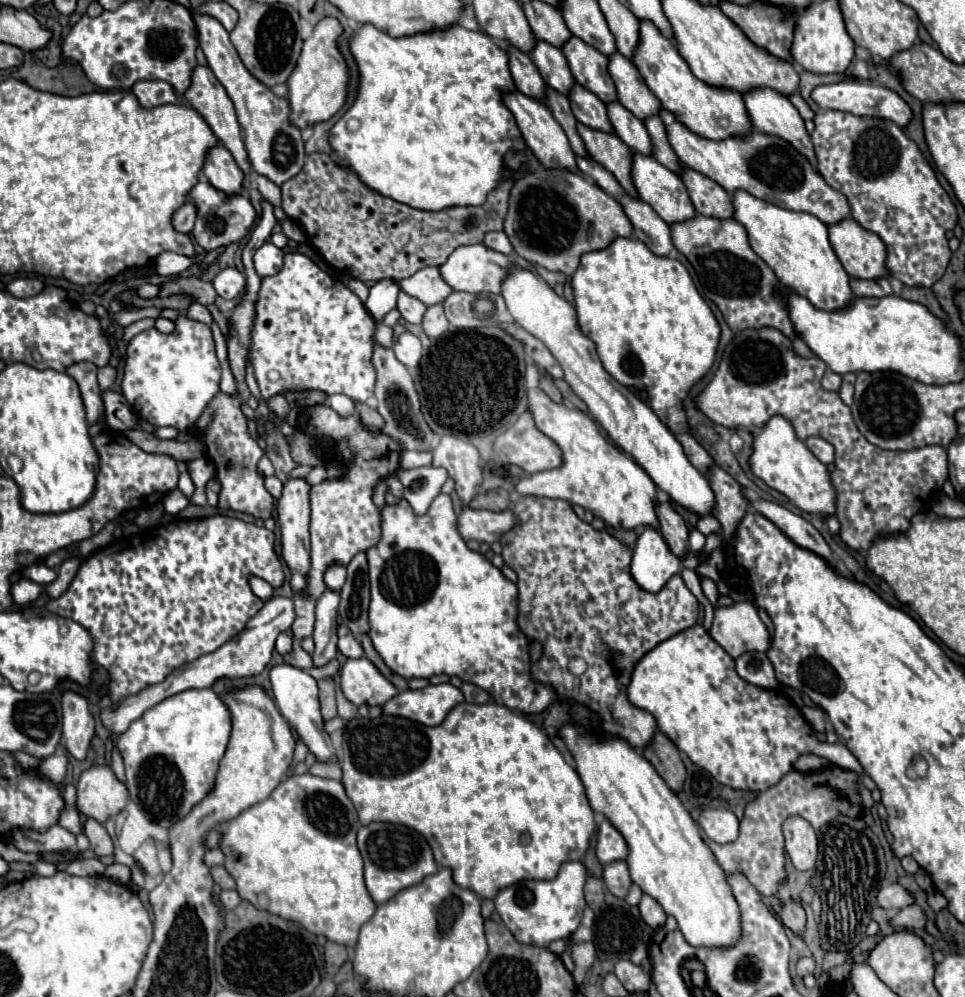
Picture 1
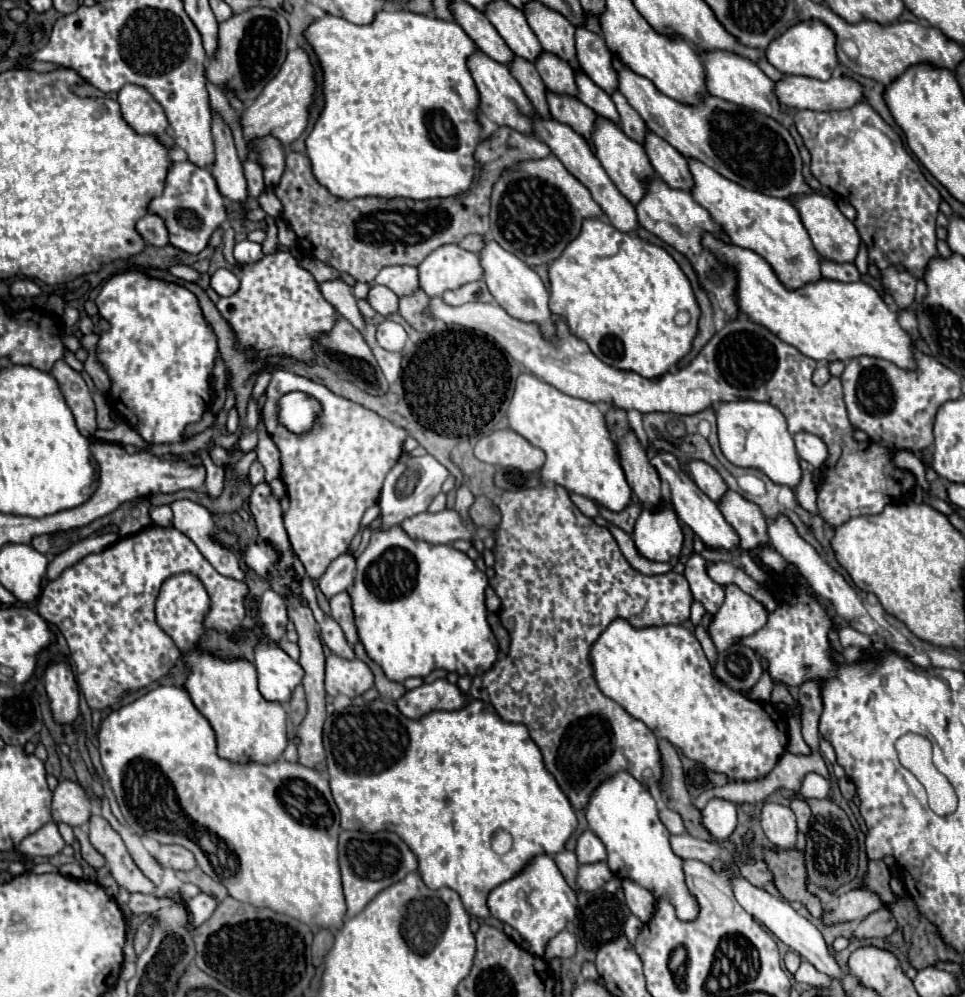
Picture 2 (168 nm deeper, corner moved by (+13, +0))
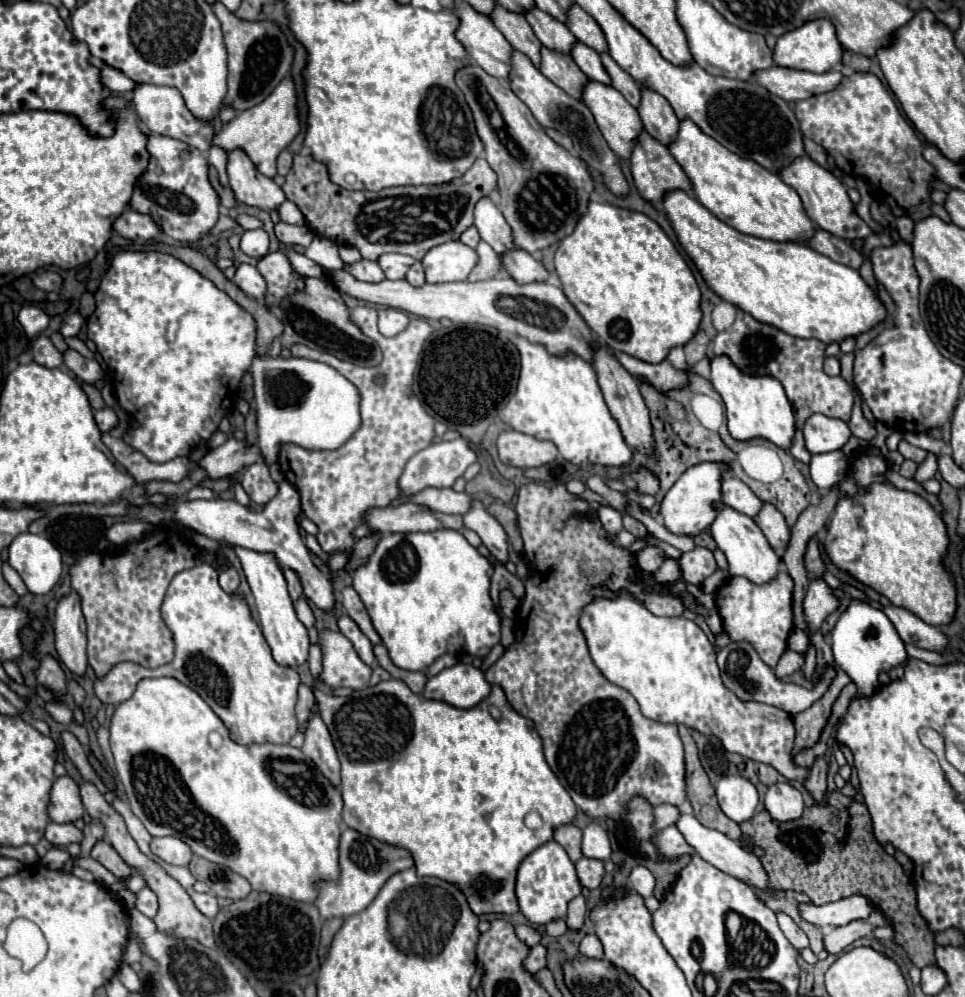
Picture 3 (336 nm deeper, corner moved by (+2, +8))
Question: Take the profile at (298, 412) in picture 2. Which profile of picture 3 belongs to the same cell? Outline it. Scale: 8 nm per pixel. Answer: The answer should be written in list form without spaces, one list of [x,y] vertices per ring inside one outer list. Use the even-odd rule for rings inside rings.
[[[255,355],[251,363],[251,377],[253,377],[253,405],[257,411],[257,445],[265,457],[265,461],[277,463],[277,453],[281,441],[297,441],[303,449],[317,449],[317,451],[333,451],[345,445],[345,441],[361,427],[361,411],[359,411],[359,393],[357,387],[337,373],[327,363],[301,359],[301,357],[271,357],[271,355]]]

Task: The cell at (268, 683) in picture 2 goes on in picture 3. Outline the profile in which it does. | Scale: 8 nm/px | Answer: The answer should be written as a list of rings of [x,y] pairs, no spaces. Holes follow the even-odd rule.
[[[235,547],[235,553],[241,559],[247,583],[249,583],[249,587],[253,591],[259,621],[261,621],[261,631],[263,631],[263,637],[265,637],[267,645],[273,651],[273,659],[279,665],[299,667],[301,663],[307,661],[309,637],[307,637],[305,625],[297,619],[297,613],[293,609],[293,601],[291,601],[289,591],[287,591],[285,575],[283,575],[281,567],[277,565],[275,555],[273,553],[259,553],[259,551],[245,549],[245,547]]]

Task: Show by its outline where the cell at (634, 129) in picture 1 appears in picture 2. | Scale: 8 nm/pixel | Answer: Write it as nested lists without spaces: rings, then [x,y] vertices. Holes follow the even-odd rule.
[[[576,73],[576,85],[578,85],[578,99],[584,105],[588,105],[596,115],[602,113],[602,117],[610,117],[610,121],[620,125],[620,117],[614,101],[598,85],[594,85],[594,81],[590,81],[588,75]]]

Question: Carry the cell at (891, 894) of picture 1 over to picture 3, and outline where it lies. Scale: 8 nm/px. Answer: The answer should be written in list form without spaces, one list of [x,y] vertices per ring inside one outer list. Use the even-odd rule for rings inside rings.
[[[853,895],[853,897],[825,903],[819,907],[809,905],[809,903],[799,903],[797,911],[799,911],[801,919],[805,919],[817,927],[841,927],[841,925],[847,925],[855,919],[869,917],[873,907],[865,897]]]

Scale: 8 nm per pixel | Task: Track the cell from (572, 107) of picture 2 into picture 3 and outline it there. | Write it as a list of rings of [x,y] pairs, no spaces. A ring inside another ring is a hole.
[[[541,47],[539,69],[545,77],[549,77],[555,85],[559,85],[565,93],[569,93],[575,99],[581,99],[581,89],[587,83],[587,79],[571,55]]]

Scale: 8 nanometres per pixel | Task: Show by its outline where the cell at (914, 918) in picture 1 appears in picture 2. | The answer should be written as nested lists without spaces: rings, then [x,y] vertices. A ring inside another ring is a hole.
[[[882,907],[874,913],[870,913],[864,921],[860,921],[854,929],[854,937],[866,939],[866,937],[888,937],[896,931],[894,915],[890,913],[890,907]]]

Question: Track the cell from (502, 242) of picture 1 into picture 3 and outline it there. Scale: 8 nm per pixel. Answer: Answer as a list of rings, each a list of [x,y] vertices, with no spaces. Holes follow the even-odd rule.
[[[469,227],[469,229],[465,229],[463,233],[461,233],[461,237],[459,237],[459,241],[461,243],[465,243],[465,245],[469,245],[469,247],[477,247],[477,243],[479,243],[479,233],[477,233],[477,229],[475,227]]]

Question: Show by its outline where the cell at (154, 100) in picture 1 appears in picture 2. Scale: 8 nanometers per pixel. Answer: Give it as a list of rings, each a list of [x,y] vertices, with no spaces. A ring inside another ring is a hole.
[[[124,85],[118,93],[118,103],[126,123],[136,133],[154,133],[168,147],[174,147],[174,141],[168,133],[168,121],[162,105],[140,85]]]

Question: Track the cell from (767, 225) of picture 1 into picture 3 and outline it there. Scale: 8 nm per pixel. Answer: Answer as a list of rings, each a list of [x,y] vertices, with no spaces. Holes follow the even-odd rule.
[[[693,121],[679,123],[677,137],[669,143],[671,155],[691,181],[693,195],[715,217],[735,227],[745,235],[755,235],[771,241],[809,241],[813,223],[807,217],[795,189],[781,181],[779,175],[757,165],[755,161],[729,153],[719,141],[703,133]]]

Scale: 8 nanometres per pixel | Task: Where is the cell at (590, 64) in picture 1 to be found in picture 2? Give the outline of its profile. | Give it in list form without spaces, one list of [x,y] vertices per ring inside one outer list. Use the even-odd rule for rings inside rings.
[[[540,1],[528,3],[524,11],[528,25],[536,33],[542,49],[548,53],[558,53],[558,57],[562,57],[574,71],[582,71],[576,59],[576,29],[570,25],[570,21],[560,13],[544,7]]]

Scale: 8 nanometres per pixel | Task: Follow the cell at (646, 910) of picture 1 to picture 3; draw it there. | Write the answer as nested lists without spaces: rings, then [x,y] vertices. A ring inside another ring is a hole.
[[[643,865],[635,867],[631,871],[631,875],[629,875],[629,881],[631,881],[631,889],[635,889],[639,895],[643,895],[643,897],[651,897],[653,895],[655,877],[647,867],[643,867]]]

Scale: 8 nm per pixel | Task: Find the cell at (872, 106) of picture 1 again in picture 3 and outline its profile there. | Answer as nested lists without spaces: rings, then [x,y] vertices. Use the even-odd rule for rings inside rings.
[[[769,67],[753,73],[753,79],[765,87],[769,93],[785,99],[785,101],[799,101],[817,93],[825,93],[835,89],[841,83],[841,73],[811,73],[811,71],[797,71],[785,67]]]

